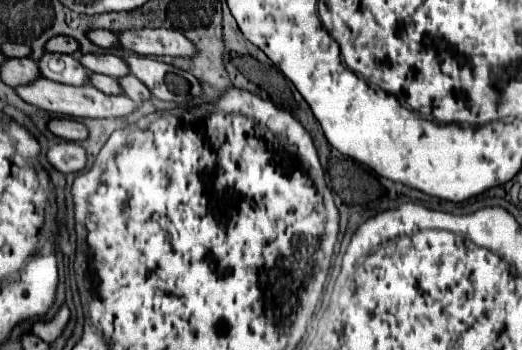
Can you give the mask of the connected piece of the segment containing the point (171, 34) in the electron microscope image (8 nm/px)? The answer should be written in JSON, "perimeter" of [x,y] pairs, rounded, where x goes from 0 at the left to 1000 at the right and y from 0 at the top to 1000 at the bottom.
{"perimeter":[[[274,80],[274,86],[239,86],[228,91],[232,137],[243,137],[270,160],[343,160],[370,166],[377,131],[331,80]]]}

